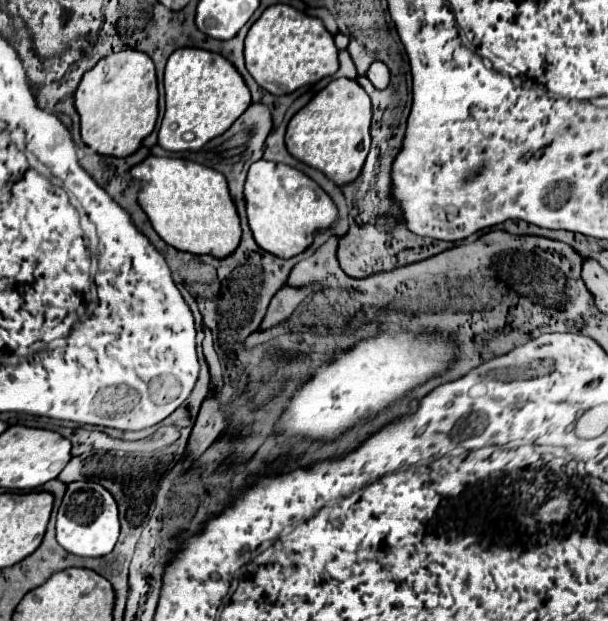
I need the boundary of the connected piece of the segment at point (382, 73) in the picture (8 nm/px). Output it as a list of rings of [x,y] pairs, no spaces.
[[[372,62],[366,76],[376,88],[386,88],[390,82],[390,72],[388,72],[388,66],[384,62]]]

